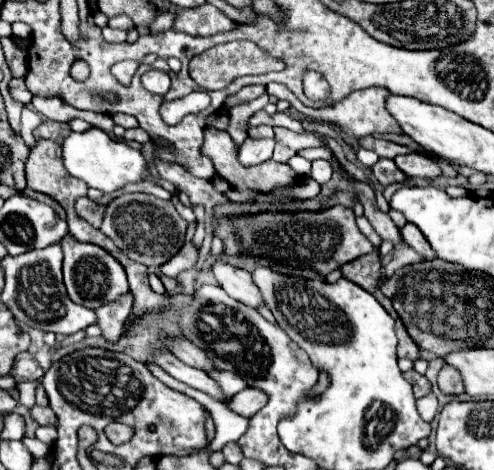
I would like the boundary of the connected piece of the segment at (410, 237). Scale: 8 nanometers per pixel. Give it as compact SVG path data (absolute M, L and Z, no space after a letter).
M406 224L402 228L402 238L404 242L414 248L420 256L424 256L424 260L434 260L436 258L436 252L432 250L432 246L428 244L428 240L424 238L424 234L414 226L414 224Z

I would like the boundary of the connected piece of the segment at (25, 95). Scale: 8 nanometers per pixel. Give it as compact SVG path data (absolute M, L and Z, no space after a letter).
M8 84L8 92L18 102L30 102L30 98L32 98L32 94L26 88L26 84Z

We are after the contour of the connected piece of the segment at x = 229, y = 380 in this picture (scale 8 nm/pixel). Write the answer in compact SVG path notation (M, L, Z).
M210 372L210 376L222 386L222 392L226 396L234 396L236 392L240 392L248 386L248 384L244 384L244 380L240 380L240 374L236 374L236 372Z

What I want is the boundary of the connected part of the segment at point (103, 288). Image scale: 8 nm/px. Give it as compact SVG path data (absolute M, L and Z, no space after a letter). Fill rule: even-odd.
M68 234L62 240L62 250L64 250L64 284L68 288L68 296L72 298L72 302L94 310L108 304L110 300L118 300L120 296L124 296L124 292L128 292L128 280L122 264L100 246L78 242L76 238L72 238L72 234Z

